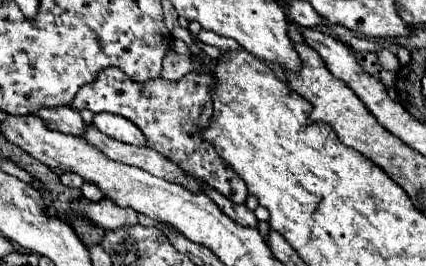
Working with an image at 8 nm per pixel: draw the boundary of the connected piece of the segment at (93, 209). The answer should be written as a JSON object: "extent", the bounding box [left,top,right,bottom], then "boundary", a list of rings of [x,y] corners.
{"extent":[71,198,137,230],"boundary":[[[85,198],[71,204],[75,212],[83,212],[93,224],[111,230],[119,228],[123,224],[137,224],[137,212],[131,212],[131,208],[119,208],[113,200],[101,200],[101,202],[89,202]]]}

